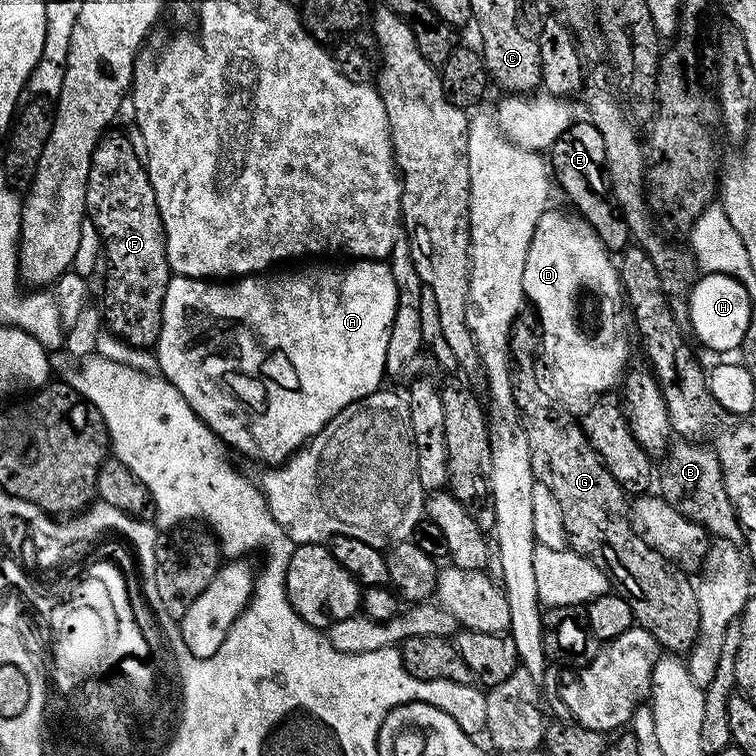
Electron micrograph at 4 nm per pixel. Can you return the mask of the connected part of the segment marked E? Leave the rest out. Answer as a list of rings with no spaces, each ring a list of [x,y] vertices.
[[[577,119],[556,139],[550,149],[550,172],[560,183],[564,196],[575,211],[592,227],[609,253],[619,254],[629,247],[630,235],[623,214],[613,201],[605,172],[606,147],[602,136],[589,119]]]

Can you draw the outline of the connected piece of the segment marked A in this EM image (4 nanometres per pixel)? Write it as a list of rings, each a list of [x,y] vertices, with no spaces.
[[[356,260],[345,264],[348,264],[345,268],[300,268],[297,272],[272,270],[267,274],[241,276],[231,282],[213,282],[208,278],[177,275],[168,281],[162,306],[162,330],[154,345],[156,360],[160,363],[159,375],[179,390],[182,398],[186,398],[186,402],[198,413],[200,421],[216,437],[222,438],[225,445],[233,444],[242,455],[265,460],[263,463],[268,466],[275,465],[281,459],[280,451],[284,451],[284,454],[295,452],[320,433],[330,418],[334,418],[334,414],[383,385],[380,383],[386,380],[386,342],[390,342],[390,326],[394,322],[396,309],[394,274],[382,260]]]

